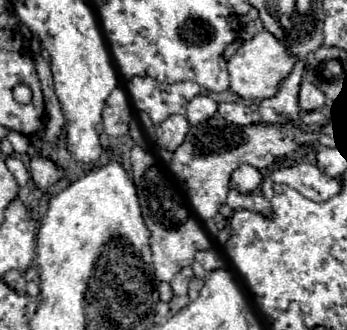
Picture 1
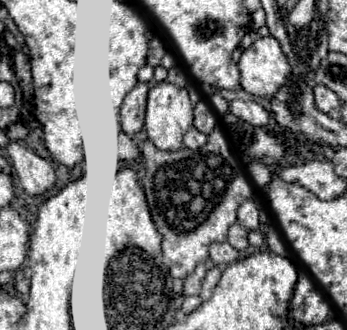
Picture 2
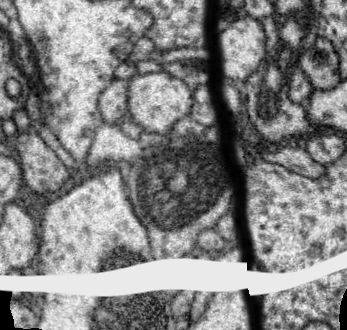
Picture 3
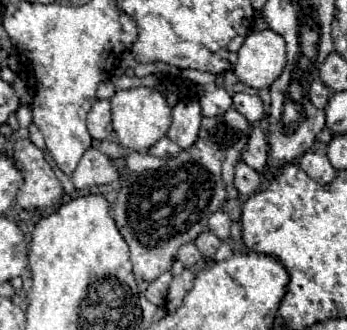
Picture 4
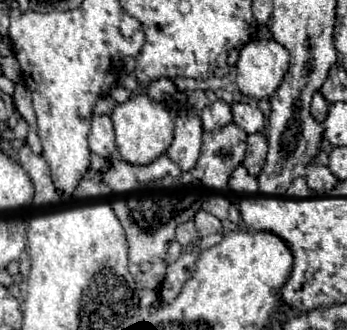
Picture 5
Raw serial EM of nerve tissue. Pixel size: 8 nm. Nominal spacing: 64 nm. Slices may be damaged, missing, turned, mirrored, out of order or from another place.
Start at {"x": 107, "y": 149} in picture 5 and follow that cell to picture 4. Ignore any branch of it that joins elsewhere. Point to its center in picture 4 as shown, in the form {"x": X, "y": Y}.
{"x": 99, "y": 120}

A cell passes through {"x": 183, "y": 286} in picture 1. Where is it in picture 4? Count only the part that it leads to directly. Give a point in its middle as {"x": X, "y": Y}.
{"x": 157, "y": 292}

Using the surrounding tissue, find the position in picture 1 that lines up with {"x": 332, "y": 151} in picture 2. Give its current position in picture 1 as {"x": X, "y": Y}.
{"x": 314, "y": 152}

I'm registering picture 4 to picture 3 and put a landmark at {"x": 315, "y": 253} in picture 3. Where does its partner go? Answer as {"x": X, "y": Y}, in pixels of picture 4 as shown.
{"x": 328, "y": 259}

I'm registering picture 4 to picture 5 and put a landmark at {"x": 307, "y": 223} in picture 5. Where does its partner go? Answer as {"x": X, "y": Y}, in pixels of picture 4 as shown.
{"x": 308, "y": 235}

